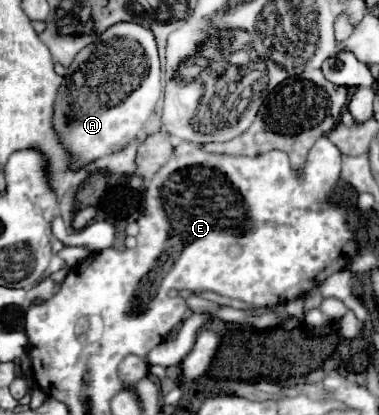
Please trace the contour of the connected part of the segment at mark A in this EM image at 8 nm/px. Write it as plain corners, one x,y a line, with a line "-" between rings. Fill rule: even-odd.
119,22
99,36
99,42
85,46
69,66
67,82
57,92
53,108
53,128
61,138
65,152
71,156
69,170
79,170
89,162
95,162
107,154
123,150
129,142
135,140
143,124
153,114
159,96
161,96
161,72
159,56
151,30
141,28
133,22

